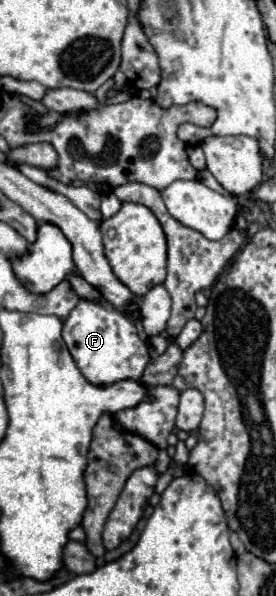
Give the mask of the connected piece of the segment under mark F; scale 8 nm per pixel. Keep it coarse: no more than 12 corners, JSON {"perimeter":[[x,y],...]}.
{"perimeter":[[82,299],[62,339],[92,385],[140,381],[134,323]]}

